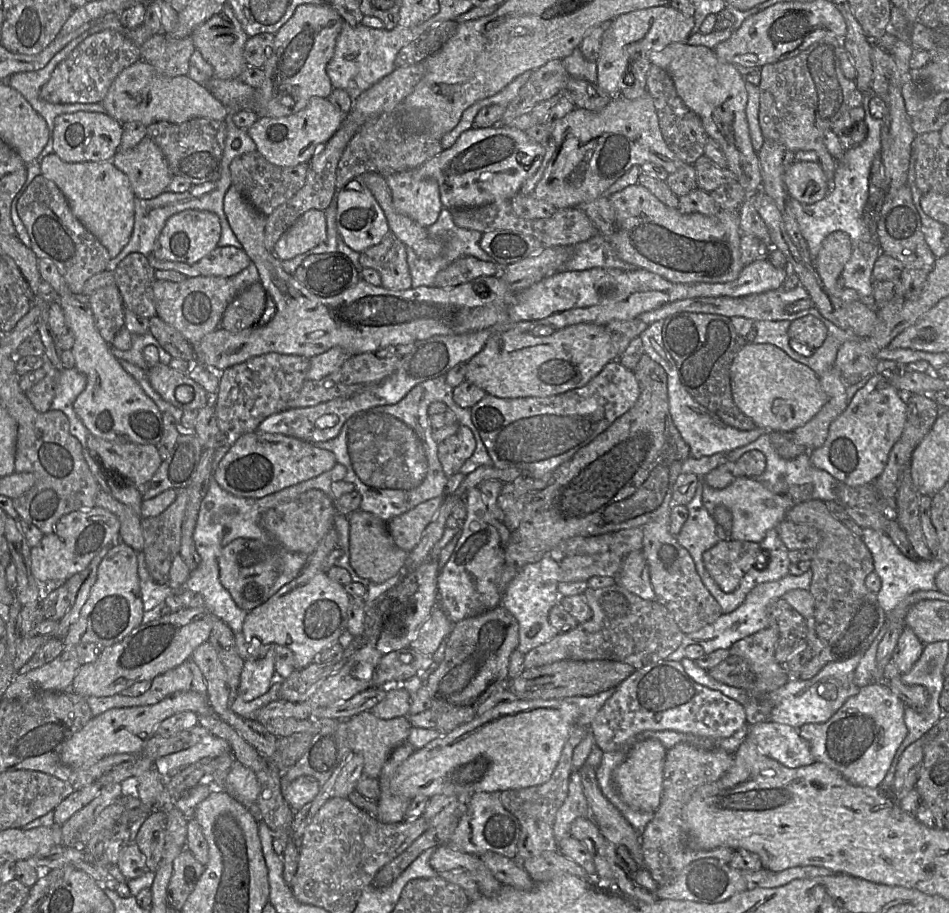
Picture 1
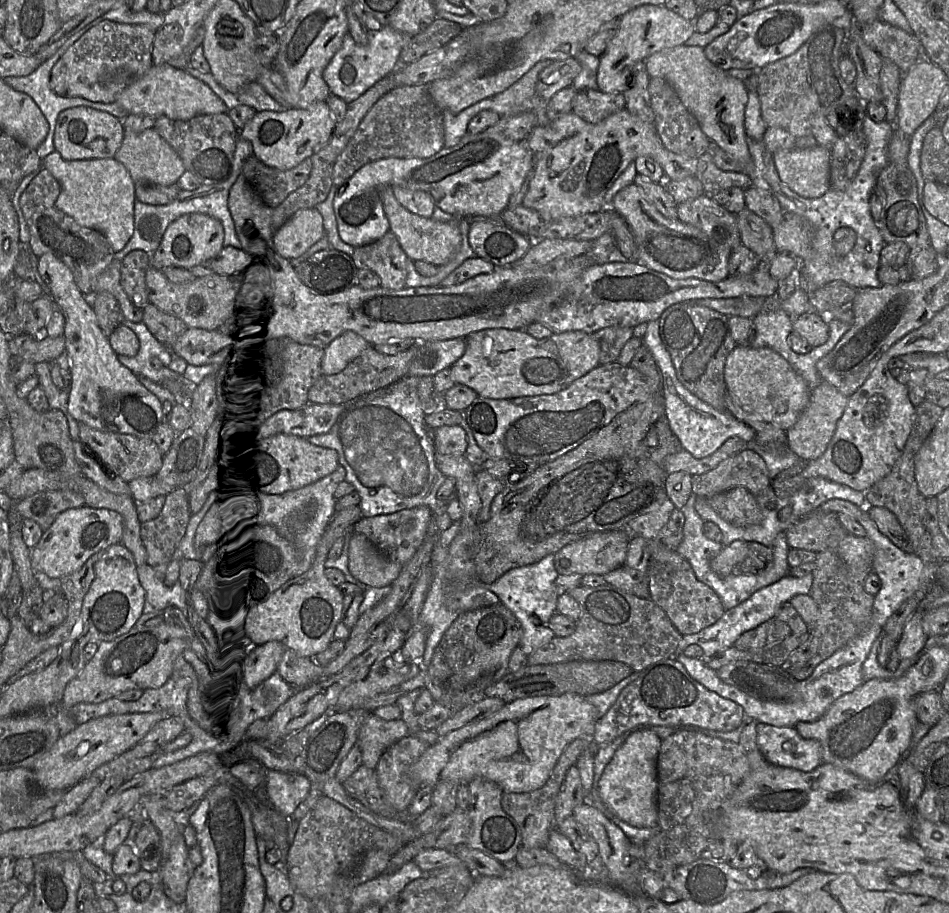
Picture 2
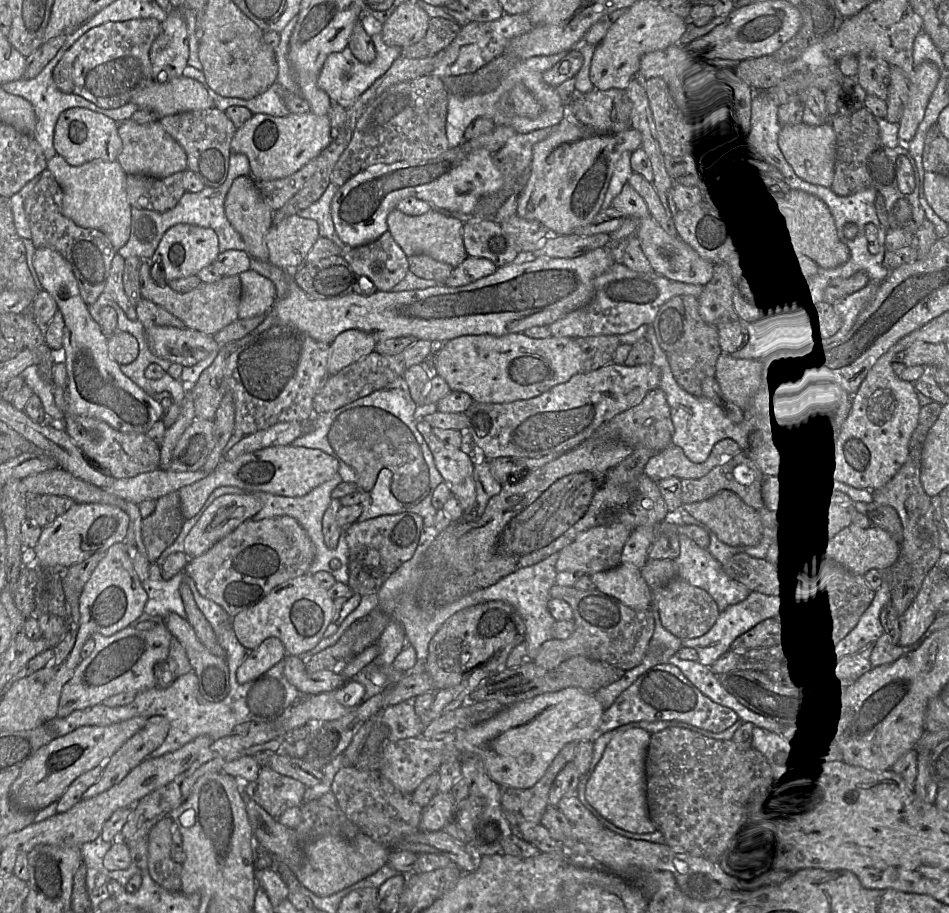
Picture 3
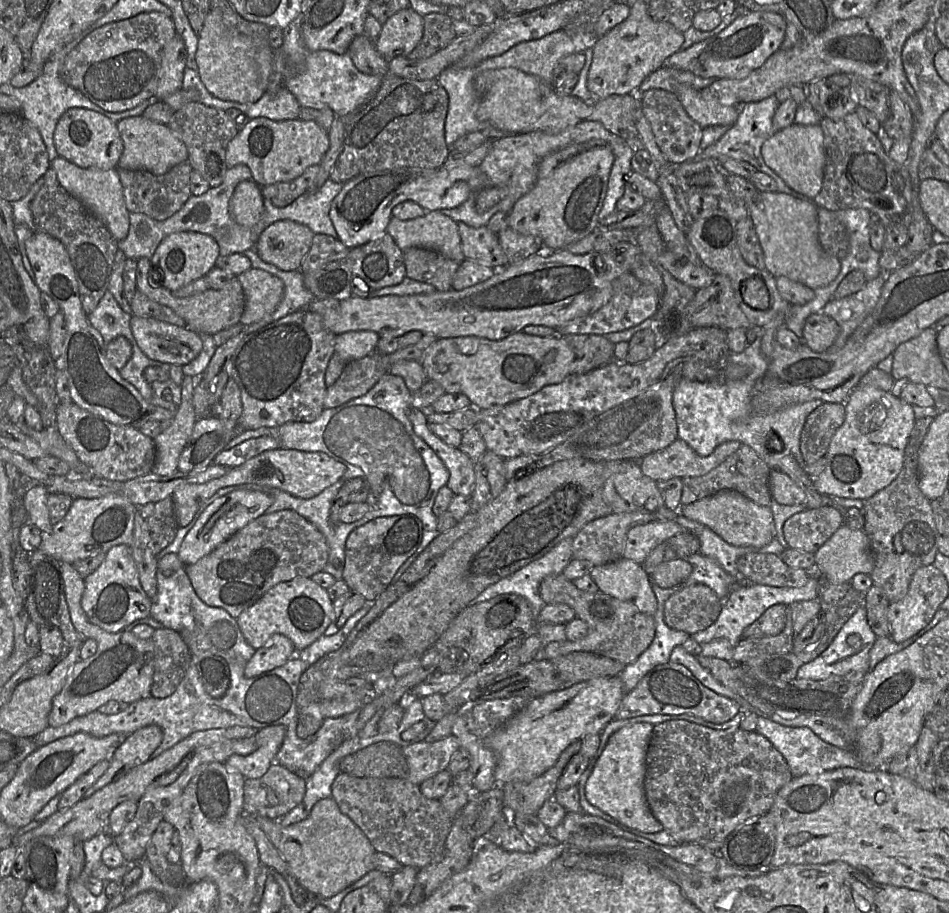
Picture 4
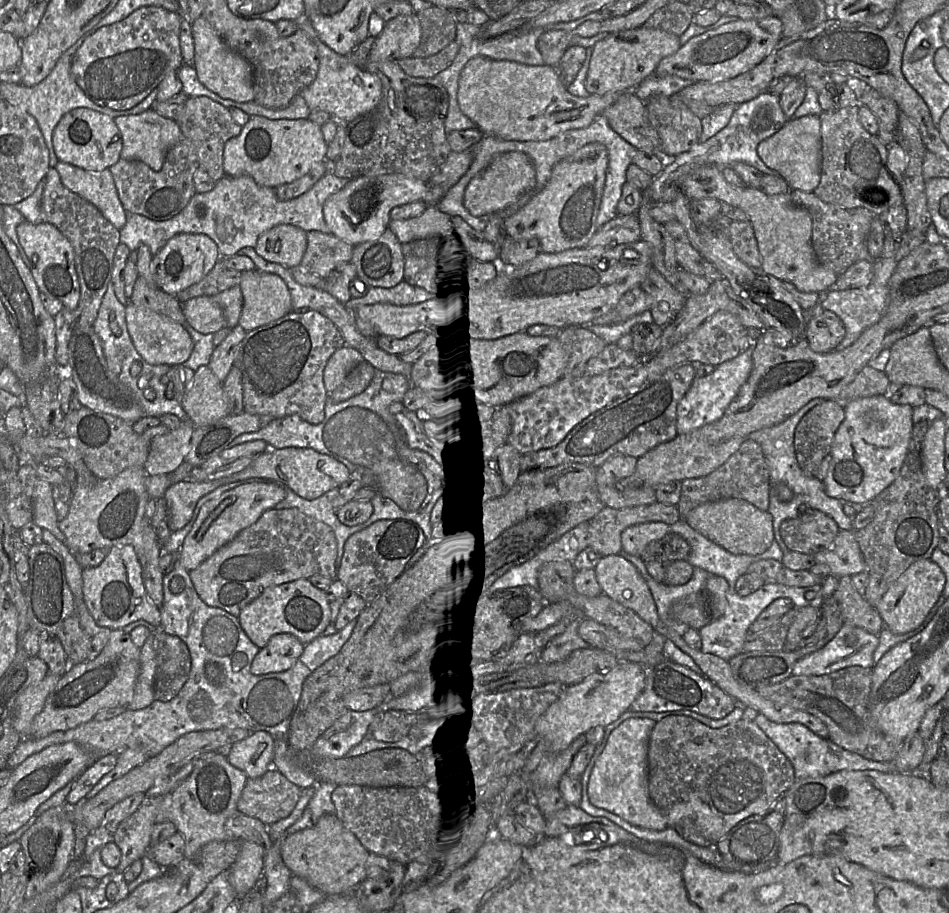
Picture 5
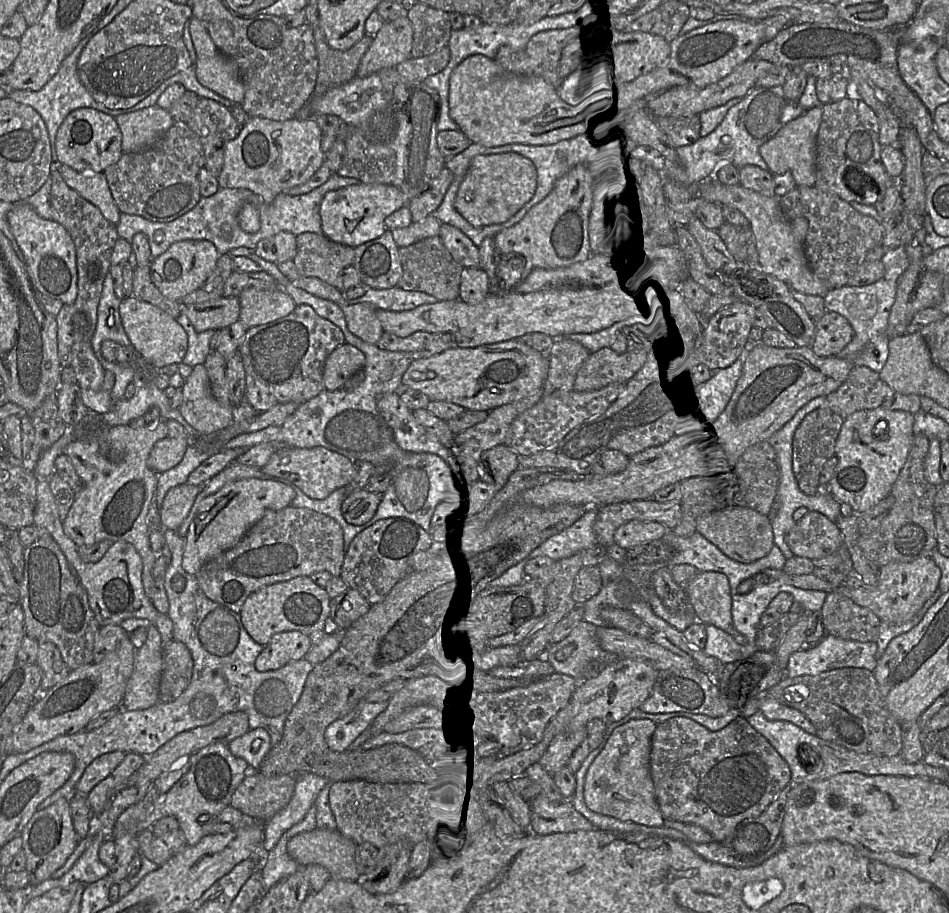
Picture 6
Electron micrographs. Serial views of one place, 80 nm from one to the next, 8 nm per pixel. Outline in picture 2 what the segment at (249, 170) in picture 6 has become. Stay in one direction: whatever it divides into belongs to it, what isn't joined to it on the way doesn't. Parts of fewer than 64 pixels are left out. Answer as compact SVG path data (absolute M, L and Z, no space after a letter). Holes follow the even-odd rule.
M317 102L306 108L285 108L281 112L256 112L240 130L239 137L248 140L253 147L253 155L269 167L279 170L289 170L305 159L311 158L319 149L324 147L332 137L336 122L326 102Z

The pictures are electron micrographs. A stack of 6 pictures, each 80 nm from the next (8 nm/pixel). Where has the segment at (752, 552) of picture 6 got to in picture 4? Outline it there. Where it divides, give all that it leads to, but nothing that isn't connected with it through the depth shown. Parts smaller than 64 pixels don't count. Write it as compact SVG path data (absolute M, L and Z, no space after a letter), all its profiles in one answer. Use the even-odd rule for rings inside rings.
M722 490L692 504L681 505L680 513L685 518L710 528L733 546L760 548L776 538L776 528L771 508L757 504L735 490Z

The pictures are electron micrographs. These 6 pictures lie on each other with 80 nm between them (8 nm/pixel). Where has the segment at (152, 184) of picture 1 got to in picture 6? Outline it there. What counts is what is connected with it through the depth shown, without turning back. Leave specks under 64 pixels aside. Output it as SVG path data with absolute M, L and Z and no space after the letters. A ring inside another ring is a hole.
M157 105L119 115L116 121L122 132L123 153L152 146L175 122L168 110Z

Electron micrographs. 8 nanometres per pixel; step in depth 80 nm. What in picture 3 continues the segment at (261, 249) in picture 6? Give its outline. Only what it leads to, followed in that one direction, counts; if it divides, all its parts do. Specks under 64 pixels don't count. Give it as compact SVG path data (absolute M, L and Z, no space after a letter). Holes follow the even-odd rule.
M293 214L283 219L275 220L273 216L273 224L265 235L265 243L269 251L268 262L283 270L297 269L304 264L306 255L319 237L318 223L313 219L303 218L297 214Z

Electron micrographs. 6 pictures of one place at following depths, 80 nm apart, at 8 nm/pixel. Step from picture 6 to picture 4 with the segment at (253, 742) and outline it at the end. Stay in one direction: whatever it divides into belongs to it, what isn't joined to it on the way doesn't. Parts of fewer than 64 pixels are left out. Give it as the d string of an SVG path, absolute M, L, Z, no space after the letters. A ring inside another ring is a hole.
M283 725L268 726L254 734L257 749L248 755L231 755L225 765L246 779L261 778L276 761L276 755L286 735Z

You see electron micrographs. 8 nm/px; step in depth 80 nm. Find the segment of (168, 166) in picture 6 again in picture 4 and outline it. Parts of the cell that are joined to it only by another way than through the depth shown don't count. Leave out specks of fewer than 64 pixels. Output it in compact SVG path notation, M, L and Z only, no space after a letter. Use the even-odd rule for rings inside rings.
M188 161L174 166L167 173L155 175L145 170L117 168L127 209L130 212L143 213L155 220L165 220L181 209L192 195L190 174L193 171Z

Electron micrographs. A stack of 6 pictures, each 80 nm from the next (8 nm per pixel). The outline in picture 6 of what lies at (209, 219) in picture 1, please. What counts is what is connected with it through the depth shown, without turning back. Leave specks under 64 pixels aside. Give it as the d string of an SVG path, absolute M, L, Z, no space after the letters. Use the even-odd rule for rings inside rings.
M182 240L173 243L163 254L153 258L150 264L151 278L159 291L167 298L181 301L183 297L200 288L216 268L220 254L208 240Z

